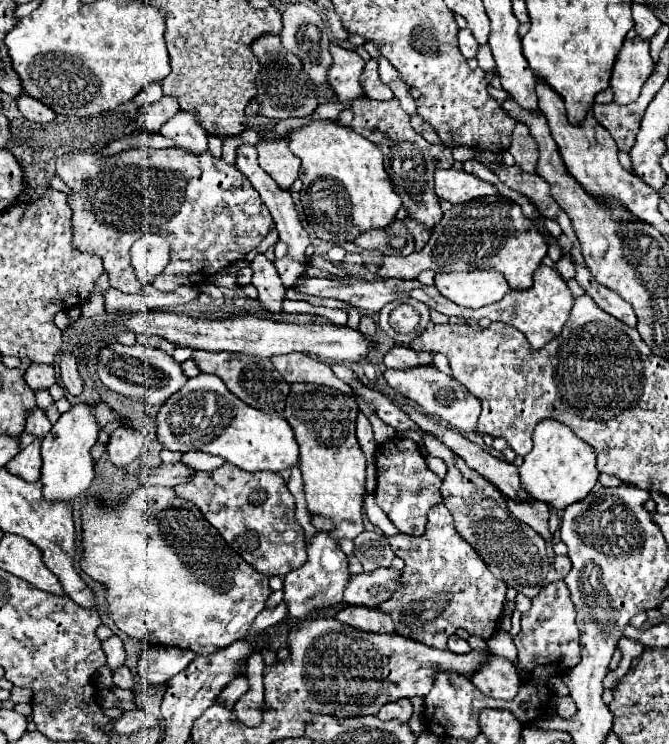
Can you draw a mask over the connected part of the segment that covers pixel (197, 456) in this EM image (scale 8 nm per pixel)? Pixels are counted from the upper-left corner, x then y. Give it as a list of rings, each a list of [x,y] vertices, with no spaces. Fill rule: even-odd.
[[[191,451],[191,453],[185,453],[181,457],[181,463],[187,465],[189,469],[193,469],[193,471],[212,471],[221,467],[225,461],[219,459],[219,457],[201,453],[201,451]]]

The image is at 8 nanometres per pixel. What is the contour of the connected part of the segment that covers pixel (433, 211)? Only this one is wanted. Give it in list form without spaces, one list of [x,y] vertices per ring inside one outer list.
[[[361,97],[353,101],[351,111],[355,115],[353,131],[373,141],[381,149],[389,179],[397,195],[403,197],[403,207],[409,211],[409,217],[425,223],[427,227],[437,225],[443,217],[443,211],[439,207],[439,197],[433,191],[433,173],[439,167],[443,169],[453,167],[455,159],[451,157],[451,149],[443,145],[431,145],[419,133],[415,133],[415,129],[411,127],[407,115],[403,115],[403,109],[399,107],[399,101],[395,97],[383,103]]]

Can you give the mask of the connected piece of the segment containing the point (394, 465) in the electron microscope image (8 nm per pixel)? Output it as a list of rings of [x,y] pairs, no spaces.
[[[393,437],[377,447],[375,453],[377,465],[377,489],[375,503],[383,509],[383,513],[393,521],[393,525],[405,533],[419,537],[425,533],[427,511],[441,503],[441,479],[427,467],[419,447],[409,437]]]

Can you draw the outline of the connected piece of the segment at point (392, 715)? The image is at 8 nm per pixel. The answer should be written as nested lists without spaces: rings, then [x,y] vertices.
[[[399,699],[395,703],[387,703],[383,707],[383,711],[379,711],[379,719],[381,721],[391,721],[391,719],[399,719],[401,723],[407,723],[409,717],[413,713],[413,707],[411,707],[411,701],[409,699]]]

